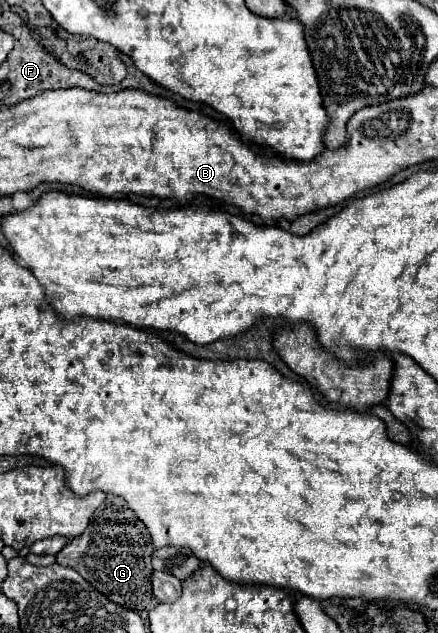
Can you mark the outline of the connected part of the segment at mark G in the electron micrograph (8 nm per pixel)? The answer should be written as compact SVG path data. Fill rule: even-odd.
M108 496L92 514L86 532L70 540L58 552L58 564L78 570L96 590L106 594L122 608L142 612L152 600L152 538L142 520L126 506L120 496Z

